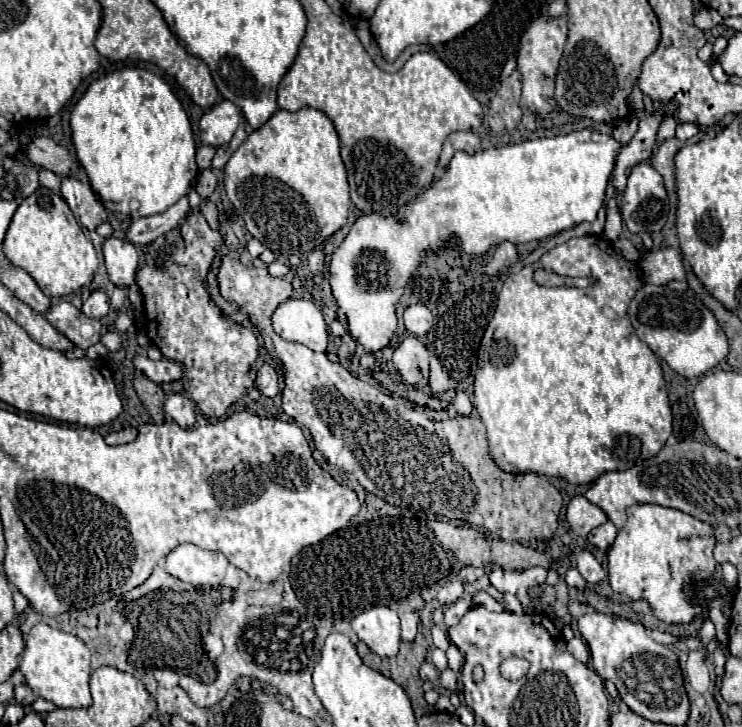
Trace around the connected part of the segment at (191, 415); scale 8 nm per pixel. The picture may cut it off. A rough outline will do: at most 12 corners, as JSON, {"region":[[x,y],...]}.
{"region":[[170,394],[164,412],[180,428],[196,422],[196,404]]}

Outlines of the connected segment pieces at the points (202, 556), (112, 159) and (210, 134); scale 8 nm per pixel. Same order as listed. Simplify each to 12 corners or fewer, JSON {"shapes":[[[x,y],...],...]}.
{"shapes":[[[174,548],[164,570],[192,586],[220,586],[222,552]],[[156,74],[94,80],[72,142],[108,212],[166,212],[198,176]],[[220,100],[200,118],[200,140],[224,146],[234,136],[240,108]]]}

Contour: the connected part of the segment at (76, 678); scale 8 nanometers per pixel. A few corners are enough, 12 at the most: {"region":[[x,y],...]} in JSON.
{"region":[[48,624],[26,638],[20,664],[38,698],[88,708],[86,644]]}

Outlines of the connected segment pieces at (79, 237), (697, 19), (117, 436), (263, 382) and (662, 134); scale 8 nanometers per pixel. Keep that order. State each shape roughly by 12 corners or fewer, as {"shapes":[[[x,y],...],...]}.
{"shapes":[[[44,186],[22,200],[2,248],[50,298],[90,286],[92,240]],[[704,8],[694,16],[694,24],[708,32],[712,26],[722,24],[722,16]],[[136,428],[110,432],[106,444],[112,446],[132,442],[138,436]],[[272,364],[258,368],[256,388],[274,398],[280,394]],[[664,120],[657,134],[657,141],[675,137],[677,122]]]}

